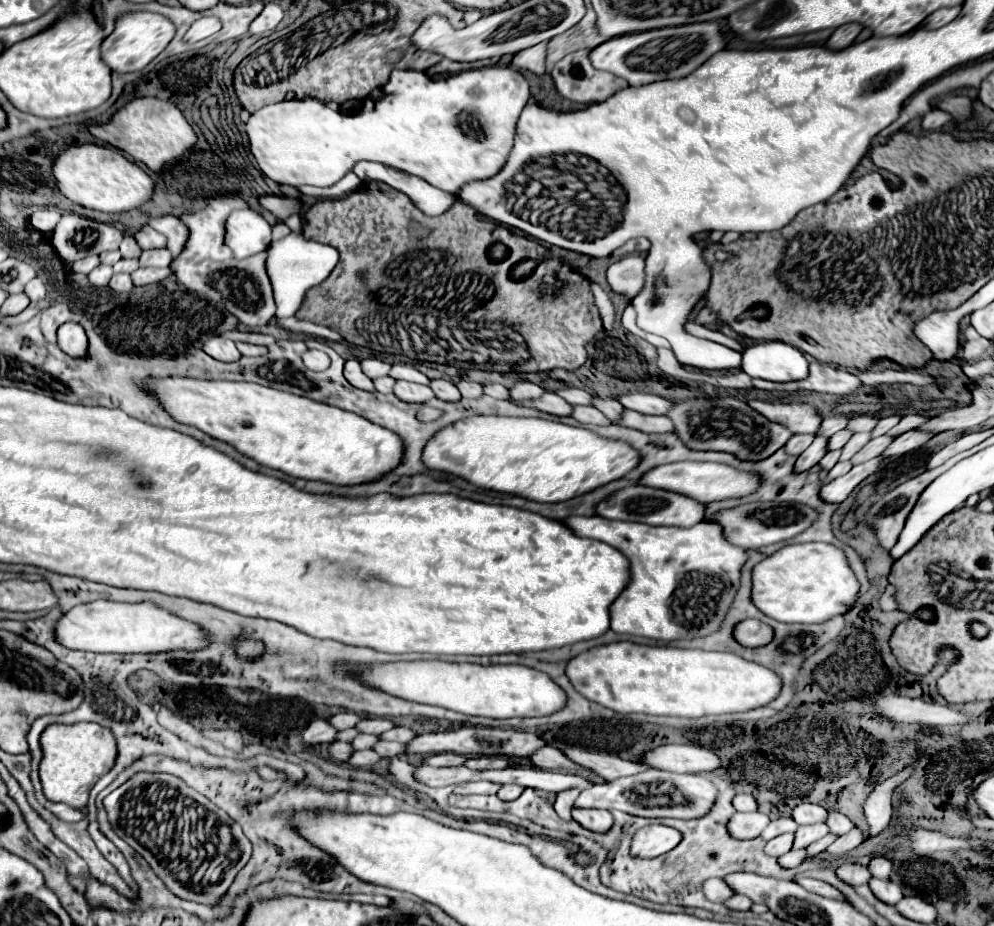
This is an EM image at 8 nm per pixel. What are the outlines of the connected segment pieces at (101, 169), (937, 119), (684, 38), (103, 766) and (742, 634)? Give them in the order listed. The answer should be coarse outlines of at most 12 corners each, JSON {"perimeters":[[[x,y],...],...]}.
{"perimeters":[[[69,146],[53,176],[71,202],[111,214],[153,180],[115,148]],[[933,108],[923,118],[925,130],[955,122],[953,114]],[[715,22],[615,36],[597,70],[643,86],[683,78],[725,48]],[[51,724],[39,762],[43,794],[87,806],[115,736],[99,724]],[[741,620],[733,638],[741,646],[765,646],[771,628],[759,620]]]}

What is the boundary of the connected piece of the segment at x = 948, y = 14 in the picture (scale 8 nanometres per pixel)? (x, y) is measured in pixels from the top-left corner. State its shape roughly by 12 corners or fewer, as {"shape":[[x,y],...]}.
{"shape":[[961,6],[941,8],[921,28],[935,30],[957,18]]}

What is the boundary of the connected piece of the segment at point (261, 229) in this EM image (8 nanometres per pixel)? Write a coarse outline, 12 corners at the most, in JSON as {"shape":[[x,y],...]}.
{"shape":[[251,208],[233,210],[225,244],[243,260],[267,250],[271,226]]}

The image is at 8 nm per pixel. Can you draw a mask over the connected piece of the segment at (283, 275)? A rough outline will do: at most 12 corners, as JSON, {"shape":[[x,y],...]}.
{"shape":[[291,232],[267,272],[277,318],[293,316],[335,268],[335,248]]}

